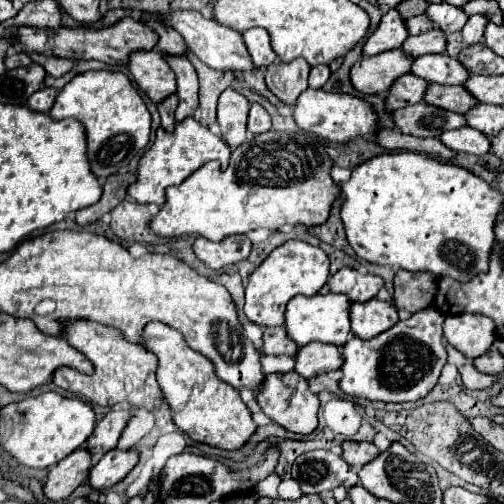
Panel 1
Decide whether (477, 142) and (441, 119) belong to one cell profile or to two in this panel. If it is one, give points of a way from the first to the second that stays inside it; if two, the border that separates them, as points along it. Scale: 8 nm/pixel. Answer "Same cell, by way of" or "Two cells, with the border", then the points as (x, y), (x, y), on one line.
Two cells, with the border (439, 137), (443, 132), (446, 132), (447, 130), (456, 130), (457, 128), (462, 128), (466, 125)

